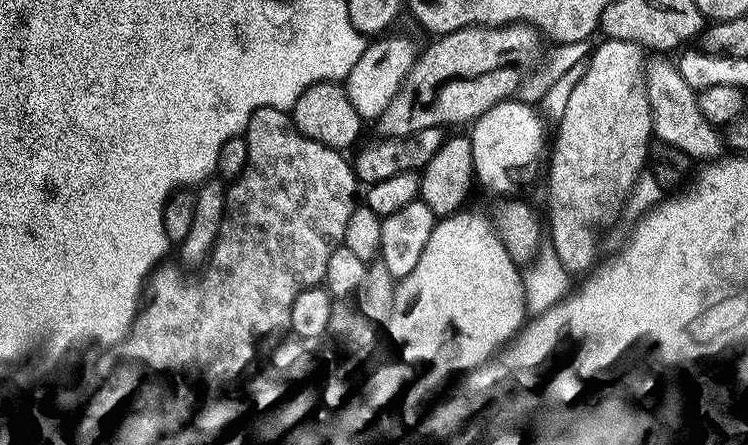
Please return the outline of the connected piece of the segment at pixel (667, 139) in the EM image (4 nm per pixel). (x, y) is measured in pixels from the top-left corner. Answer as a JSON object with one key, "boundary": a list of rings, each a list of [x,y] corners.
{"boundary":[[[652,59],[646,64],[646,91],[652,107],[655,139],[682,150],[686,155],[691,156],[693,161],[715,161],[723,153],[720,151],[725,151],[726,144],[722,139],[721,129],[708,120],[706,114],[702,114],[697,90],[687,84],[671,59]]]}

